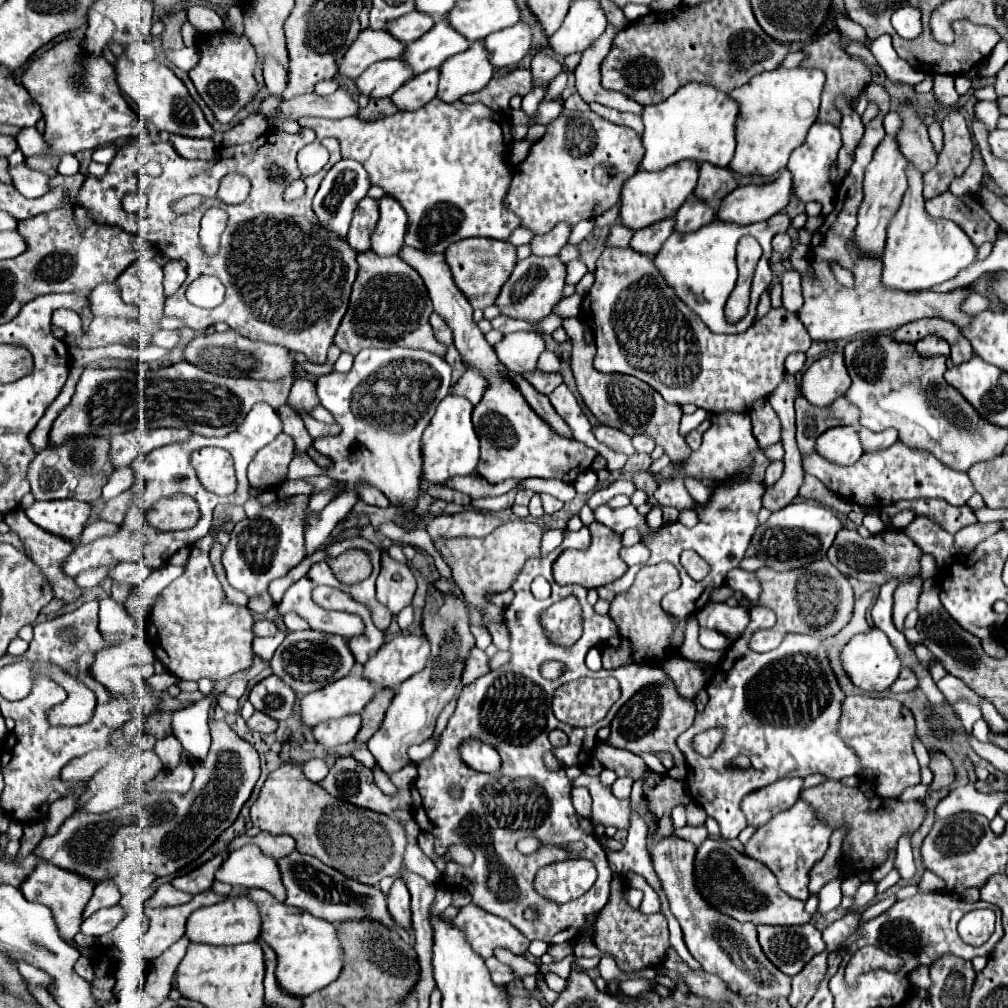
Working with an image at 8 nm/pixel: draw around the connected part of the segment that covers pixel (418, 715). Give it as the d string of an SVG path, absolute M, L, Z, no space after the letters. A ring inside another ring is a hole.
M431 587L427 591L427 601L423 607L423 621L421 621L423 637L431 645L427 665L421 673L415 673L413 677L409 677L407 681L403 681L403 685L395 689L395 697L385 713L383 725L377 729L377 733L367 743L375 761L381 765L381 769L387 775L401 770L409 763L407 749L411 745L419 745L433 735L439 713L457 695L457 687L461 685L461 673L465 669L465 661L471 649L475 647L475 637L469 629L471 617L467 611L467 603L451 593L443 593L443 605L435 607L433 595L435 595L435 589Z

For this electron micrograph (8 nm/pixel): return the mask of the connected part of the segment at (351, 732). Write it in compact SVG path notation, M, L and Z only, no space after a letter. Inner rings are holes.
M361 715L341 717L339 721L327 721L327 725L317 725L313 729L313 737L319 745L327 749L335 749L339 745L351 743L361 729Z

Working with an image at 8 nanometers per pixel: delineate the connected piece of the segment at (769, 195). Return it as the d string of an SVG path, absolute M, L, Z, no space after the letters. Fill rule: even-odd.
M783 171L775 181L737 187L721 201L715 217L725 223L751 225L779 213L791 197L791 177Z

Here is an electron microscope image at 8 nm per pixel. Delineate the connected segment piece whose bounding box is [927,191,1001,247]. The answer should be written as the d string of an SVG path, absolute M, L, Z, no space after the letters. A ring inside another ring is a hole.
M947 191L927 201L927 213L931 217L941 217L957 223L969 235L975 247L981 247L985 241L995 241L1001 233L1001 227L983 209L977 193L965 193L957 197Z

